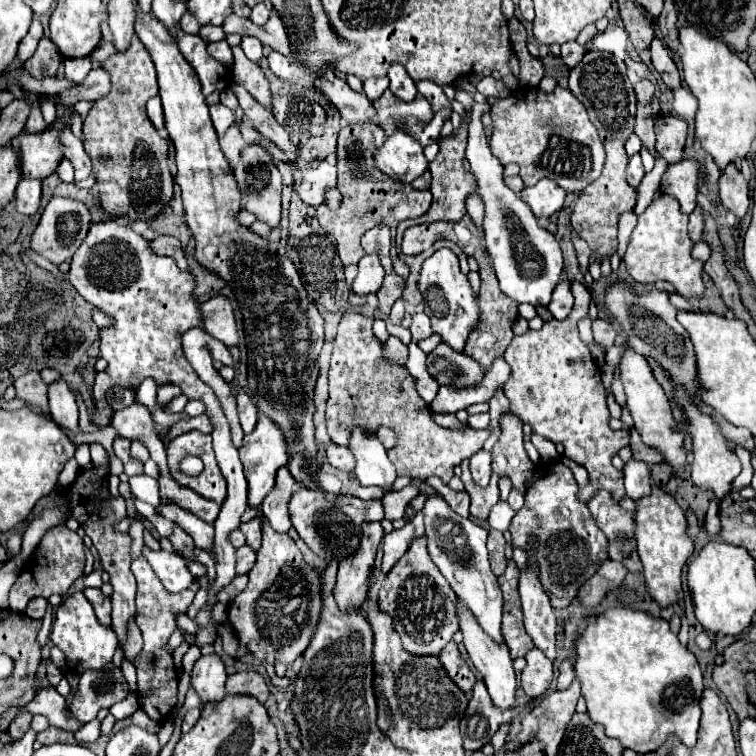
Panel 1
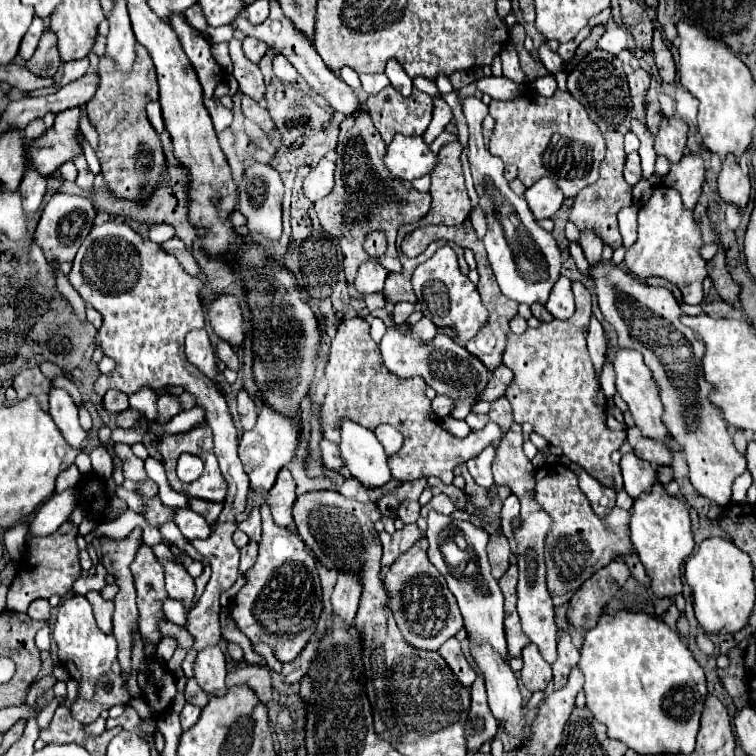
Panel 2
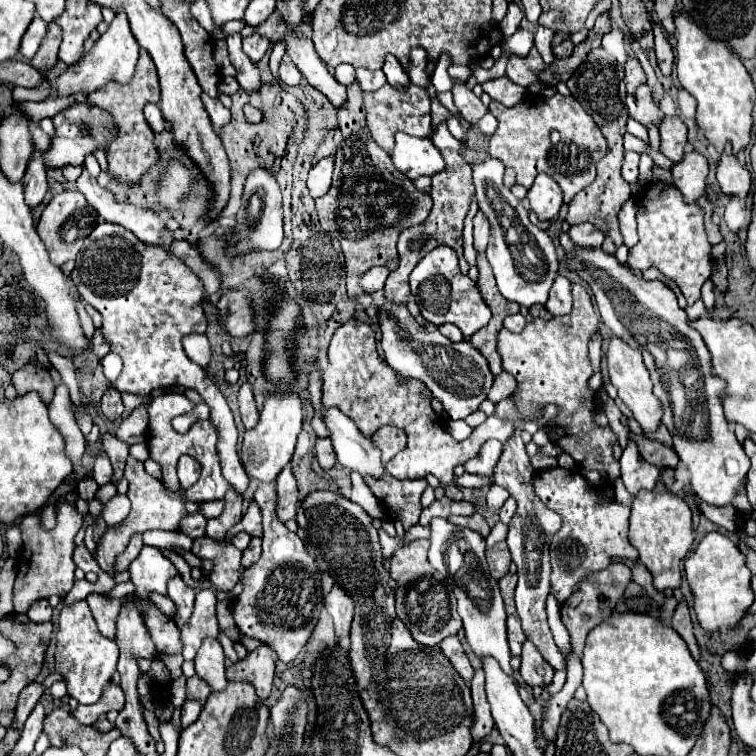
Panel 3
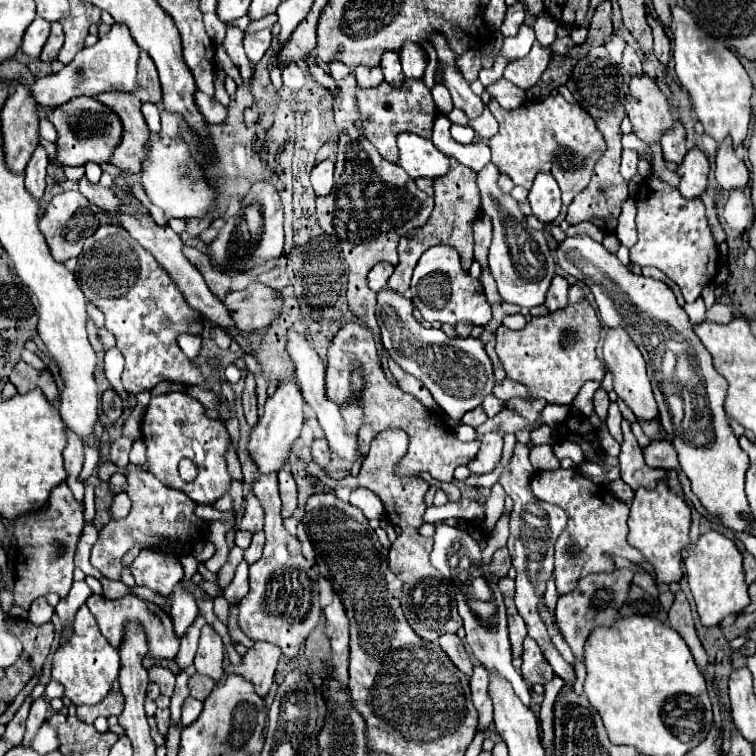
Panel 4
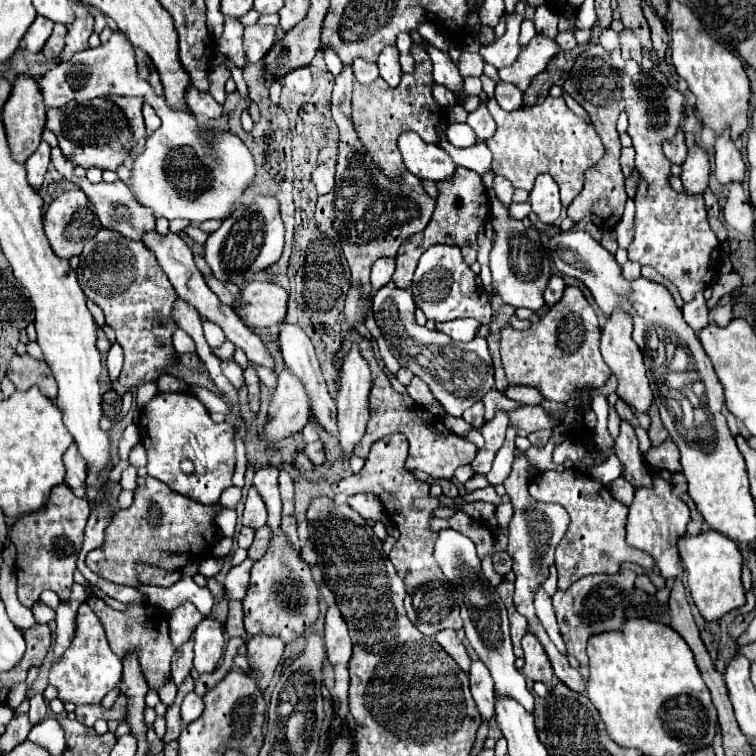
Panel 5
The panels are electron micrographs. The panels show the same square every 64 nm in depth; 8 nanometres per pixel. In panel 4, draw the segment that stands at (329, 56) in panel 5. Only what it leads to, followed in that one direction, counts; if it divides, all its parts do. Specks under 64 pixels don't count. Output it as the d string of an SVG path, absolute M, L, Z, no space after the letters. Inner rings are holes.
M332 60L328 66L330 66L330 76L332 76L336 82L342 80L344 76L348 76L348 74L352 72L346 64L342 64L342 62L338 62L338 60Z

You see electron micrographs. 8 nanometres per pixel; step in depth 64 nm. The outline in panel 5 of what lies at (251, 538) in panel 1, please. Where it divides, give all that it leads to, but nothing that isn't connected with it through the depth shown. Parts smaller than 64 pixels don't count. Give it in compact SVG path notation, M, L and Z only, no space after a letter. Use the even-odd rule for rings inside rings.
M250 486L248 496L246 496L246 504L244 504L244 512L242 512L242 524L250 526L254 530L258 530L260 526L266 524L266 508L264 508L264 500L258 494L258 490L254 486Z

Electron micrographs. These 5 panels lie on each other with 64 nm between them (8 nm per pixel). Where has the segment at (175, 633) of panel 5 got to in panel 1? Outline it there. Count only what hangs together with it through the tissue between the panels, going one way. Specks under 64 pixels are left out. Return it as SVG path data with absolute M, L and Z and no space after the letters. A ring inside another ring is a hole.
M148 546L142 550L142 554L148 558L148 562L152 564L154 572L158 574L158 578L162 580L168 592L176 594L176 592L184 592L186 588L190 588L194 576L188 572L184 558L170 554L166 550L152 552Z

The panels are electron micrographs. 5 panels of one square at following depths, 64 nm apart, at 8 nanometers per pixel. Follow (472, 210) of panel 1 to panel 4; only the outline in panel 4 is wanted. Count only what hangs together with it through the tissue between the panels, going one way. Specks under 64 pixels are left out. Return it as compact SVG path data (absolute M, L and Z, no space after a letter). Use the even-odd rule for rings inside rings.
M484 214L482 218L476 220L474 224L474 258L476 262L486 268L488 266L488 248L492 240L492 222Z

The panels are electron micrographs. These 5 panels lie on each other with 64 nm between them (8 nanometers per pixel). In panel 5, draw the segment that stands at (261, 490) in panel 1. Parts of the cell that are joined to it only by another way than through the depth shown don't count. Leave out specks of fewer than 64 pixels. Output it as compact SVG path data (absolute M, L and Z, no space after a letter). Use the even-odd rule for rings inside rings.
M288 368L278 374L278 386L270 400L266 436L268 440L280 440L300 432L310 418L310 402L304 382L292 376Z

